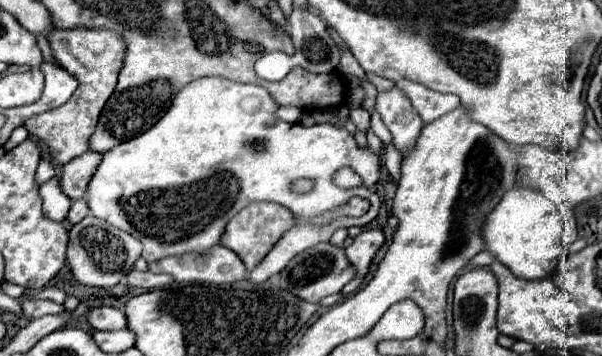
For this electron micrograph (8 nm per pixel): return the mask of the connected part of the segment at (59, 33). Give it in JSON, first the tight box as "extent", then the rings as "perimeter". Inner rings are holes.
{"extent":[25,28,125,164],"perimeter":[[[75,28],[75,30],[53,30],[53,34],[49,36],[49,44],[57,64],[63,66],[71,76],[75,76],[79,86],[75,94],[69,98],[69,102],[65,102],[55,110],[31,116],[25,122],[25,128],[29,130],[29,134],[41,138],[49,146],[49,152],[53,154],[53,160],[57,164],[67,164],[69,160],[89,150],[89,138],[95,132],[105,102],[115,90],[117,74],[123,68],[125,42],[123,36],[119,36],[113,30]]]}

